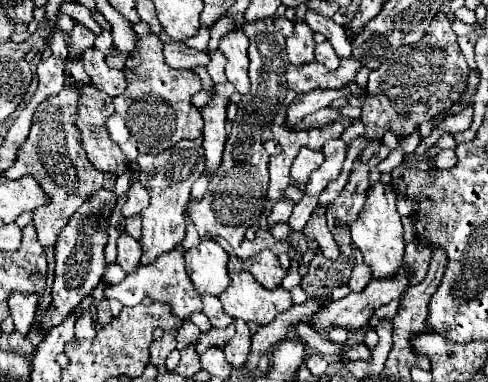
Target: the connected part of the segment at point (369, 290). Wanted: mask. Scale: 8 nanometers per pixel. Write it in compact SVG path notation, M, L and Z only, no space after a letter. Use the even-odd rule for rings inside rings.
M401 270L401 276L397 276L397 280L371 280L363 292L359 294L349 294L341 300L329 300L313 318L311 318L311 326L317 330L317 332L329 332L333 328L343 328L343 330L359 330L359 328L365 328L369 318L373 316L373 310L391 302L391 300L397 300L405 288L409 284L409 278L407 278L407 272Z

